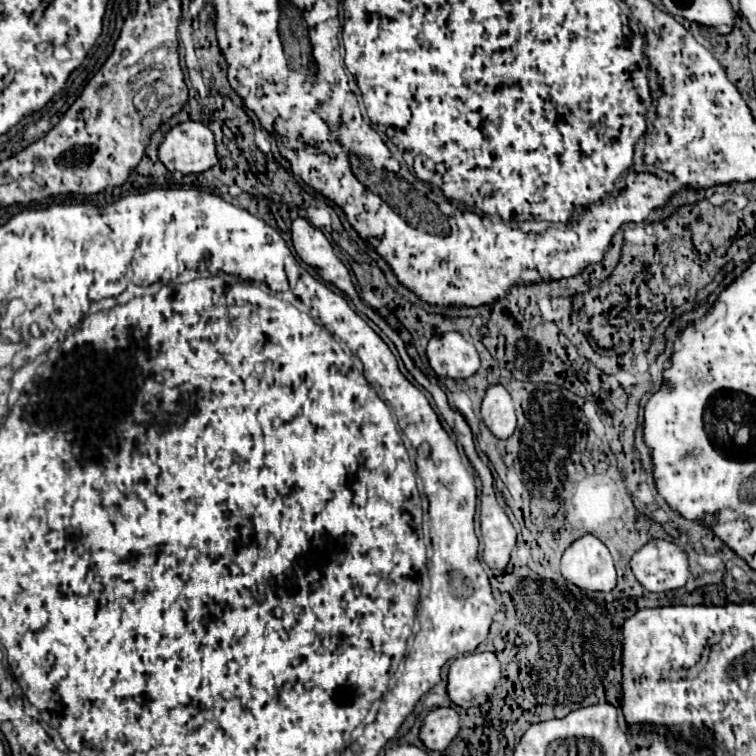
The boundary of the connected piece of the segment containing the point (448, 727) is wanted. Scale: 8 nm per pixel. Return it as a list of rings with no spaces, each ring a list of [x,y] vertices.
[[[438,707],[430,711],[420,727],[420,739],[430,751],[444,751],[460,729],[454,709]]]

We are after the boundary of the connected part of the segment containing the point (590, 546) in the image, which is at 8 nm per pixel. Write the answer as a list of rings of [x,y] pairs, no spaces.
[[[586,533],[576,539],[562,555],[562,577],[580,589],[612,591],[616,585],[616,569],[608,547]]]

